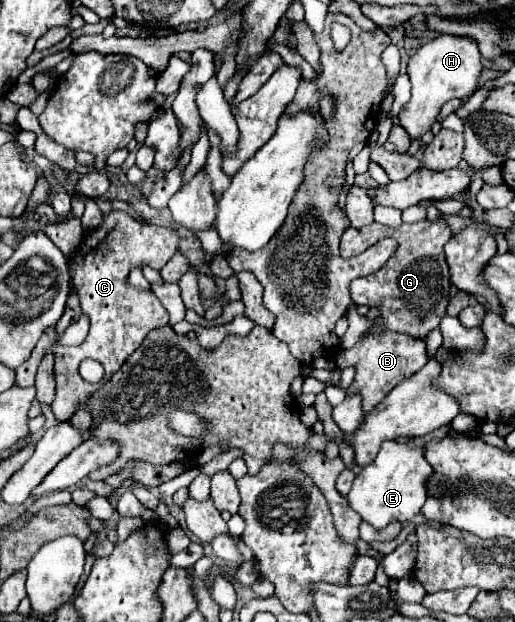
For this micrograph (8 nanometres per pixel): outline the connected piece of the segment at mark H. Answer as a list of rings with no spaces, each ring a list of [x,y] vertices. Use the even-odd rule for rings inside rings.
[[[442,34],[416,50],[416,54],[410,56],[406,74],[410,78],[412,90],[410,100],[406,102],[404,110],[400,110],[398,120],[404,132],[410,136],[410,140],[422,138],[432,124],[436,122],[442,104],[446,104],[452,98],[466,98],[472,92],[478,90],[478,76],[482,72],[482,56],[478,52],[478,46],[470,38],[462,36],[448,36]]]

